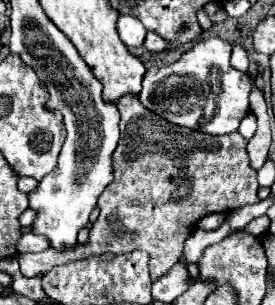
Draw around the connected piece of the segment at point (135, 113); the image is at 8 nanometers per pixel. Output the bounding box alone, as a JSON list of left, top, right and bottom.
[20,94,258,280]

